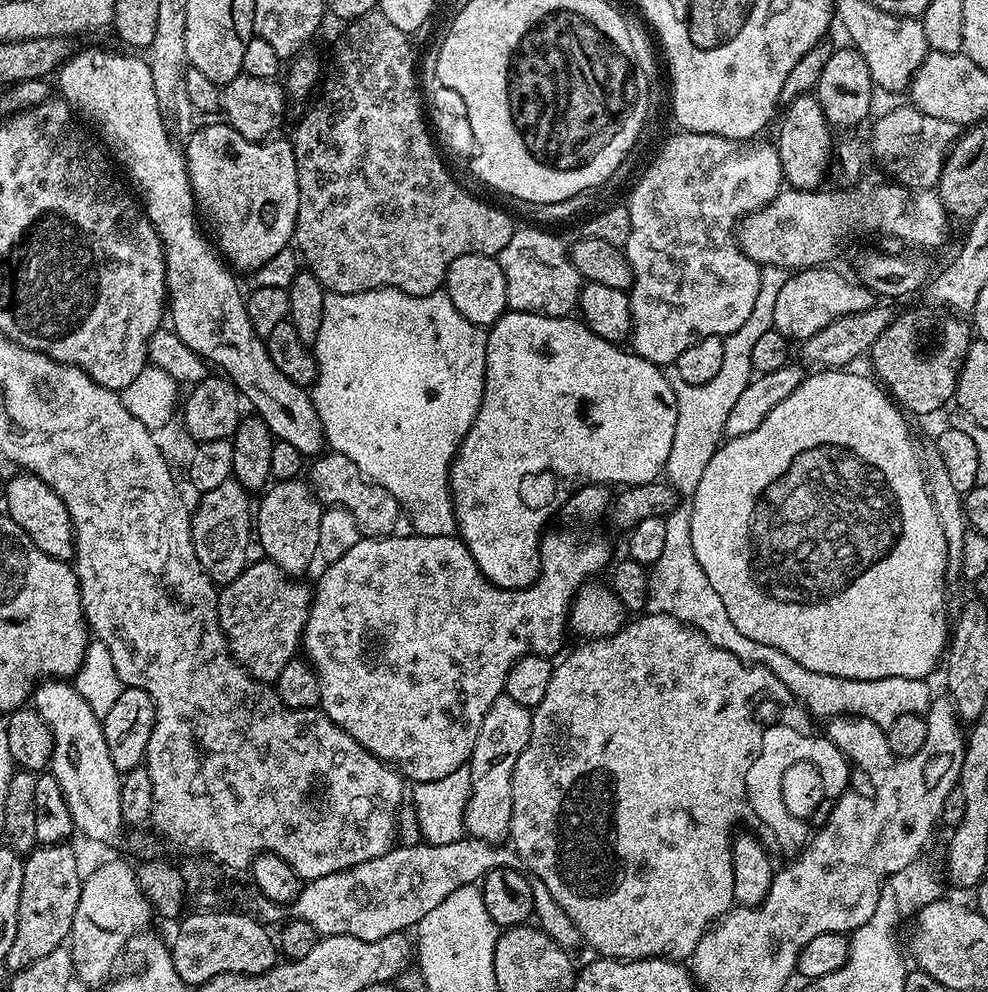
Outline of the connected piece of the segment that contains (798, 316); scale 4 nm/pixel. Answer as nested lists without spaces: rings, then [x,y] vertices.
[[[830,266],[799,269],[791,273],[778,292],[774,306],[773,329],[792,342],[809,340],[819,330],[825,329],[840,315],[864,312],[875,305],[875,293],[868,288],[853,284]]]

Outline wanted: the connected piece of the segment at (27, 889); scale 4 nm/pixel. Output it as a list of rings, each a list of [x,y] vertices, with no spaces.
[[[71,843],[41,844],[24,856],[22,874],[22,898],[18,898],[18,934],[14,934],[14,946],[10,946],[6,963],[15,970],[38,962],[50,950],[61,947],[71,937],[74,910],[78,910],[78,898],[82,883],[80,860]]]

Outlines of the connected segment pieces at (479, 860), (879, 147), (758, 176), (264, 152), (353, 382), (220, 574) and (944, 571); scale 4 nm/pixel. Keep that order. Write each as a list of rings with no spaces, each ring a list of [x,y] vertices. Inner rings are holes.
[[[471,838],[449,844],[419,843],[405,848],[394,846],[386,854],[347,868],[345,872],[307,881],[290,905],[291,919],[310,922],[320,938],[386,938],[386,934],[415,929],[438,902],[446,902],[446,898],[462,886],[479,885],[490,870],[520,868],[522,864],[515,848],[503,843],[491,844]]]
[[[911,106],[892,108],[885,116],[876,120],[872,128],[872,156],[880,163],[885,177],[910,189],[935,189],[940,182],[944,159],[948,157],[948,149],[956,142],[958,125],[946,122],[942,118],[930,118],[930,114],[922,114],[922,110]]]
[[[677,131],[677,136],[672,136],[660,148],[656,161],[644,172],[644,177],[632,188],[626,200],[626,207],[630,210],[630,238],[623,246],[624,254],[628,257],[628,265],[632,267],[632,287],[628,292],[628,301],[632,311],[632,335],[630,348],[635,355],[641,356],[645,364],[659,364],[661,366],[675,365],[676,359],[682,350],[690,350],[702,338],[711,336],[726,337],[734,334],[746,318],[750,318],[750,310],[754,310],[754,302],[758,298],[760,289],[761,265],[752,260],[740,249],[736,241],[736,230],[741,220],[752,212],[757,212],[766,206],[782,190],[785,183],[782,162],[778,158],[778,150],[771,143],[756,144],[757,142],[737,142],[727,140],[714,134],[698,134],[697,132]]]
[[[227,123],[197,127],[186,140],[182,151],[188,162],[188,177],[199,215],[216,231],[218,251],[237,273],[252,274],[270,258],[293,243],[300,205],[296,159],[291,139],[269,138],[263,142],[247,140]]]
[[[375,288],[358,294],[338,294],[328,292],[322,306],[322,327],[318,329],[318,338],[314,341],[316,357],[316,382],[311,385],[312,405],[322,422],[322,430],[327,447],[333,452],[342,454],[362,470],[372,483],[390,490],[401,505],[412,511],[412,524],[421,536],[454,536],[458,532],[458,517],[452,508],[452,485],[450,473],[452,459],[460,444],[466,438],[474,418],[478,414],[478,406],[482,402],[484,375],[486,374],[486,342],[487,331],[474,322],[466,322],[462,314],[458,314],[454,302],[450,302],[447,291],[431,292],[428,296],[411,296],[399,292],[397,288]]]
[[[233,479],[214,486],[199,499],[200,505],[191,513],[194,554],[198,554],[198,562],[208,571],[208,577],[223,586],[238,578],[250,563],[248,539],[254,536],[254,504],[248,501],[250,493]]]
[[[816,370],[805,375],[804,380],[790,394],[790,398],[778,402],[770,414],[758,426],[758,430],[750,430],[750,434],[731,437],[727,442],[721,443],[716,449],[714,458],[702,470],[702,482],[698,482],[698,490],[690,497],[692,517],[690,518],[690,542],[694,542],[694,555],[698,558],[698,566],[706,570],[706,578],[710,578],[710,586],[714,586],[714,594],[722,598],[722,606],[726,606],[726,614],[730,614],[730,622],[734,622],[735,628],[746,638],[754,638],[754,642],[762,642],[766,646],[774,646],[774,650],[782,650],[782,654],[790,654],[794,662],[806,666],[806,670],[814,670],[818,674],[830,674],[847,680],[877,680],[878,678],[910,678],[911,680],[923,680],[931,677],[935,670],[936,663],[941,663],[945,655],[946,645],[950,637],[950,616],[944,613],[944,580],[948,576],[948,547],[946,537],[942,535],[942,525],[938,522],[938,513],[934,511],[934,502],[928,493],[928,483],[924,477],[924,465],[921,453],[918,451],[918,444],[912,441],[912,432],[908,429],[909,417],[902,411],[900,404],[892,398],[887,391],[881,388],[871,375],[859,376],[853,370]]]

